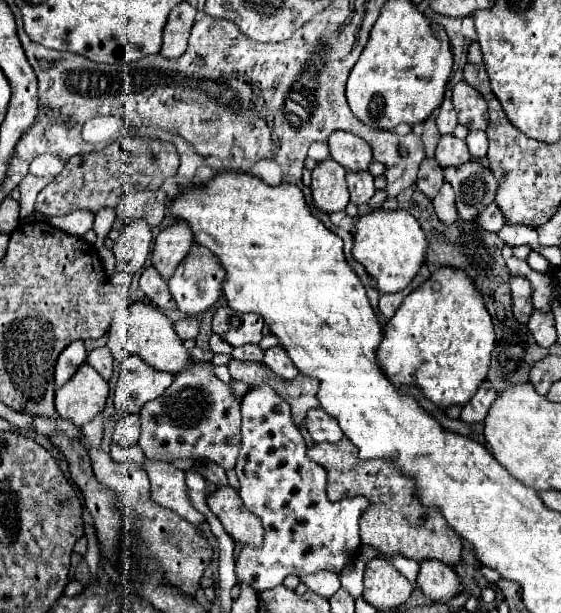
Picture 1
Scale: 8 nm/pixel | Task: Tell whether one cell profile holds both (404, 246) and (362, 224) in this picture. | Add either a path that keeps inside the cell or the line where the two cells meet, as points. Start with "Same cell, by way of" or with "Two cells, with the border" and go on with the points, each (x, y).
Same cell, by way of (394, 236), (382, 225)

